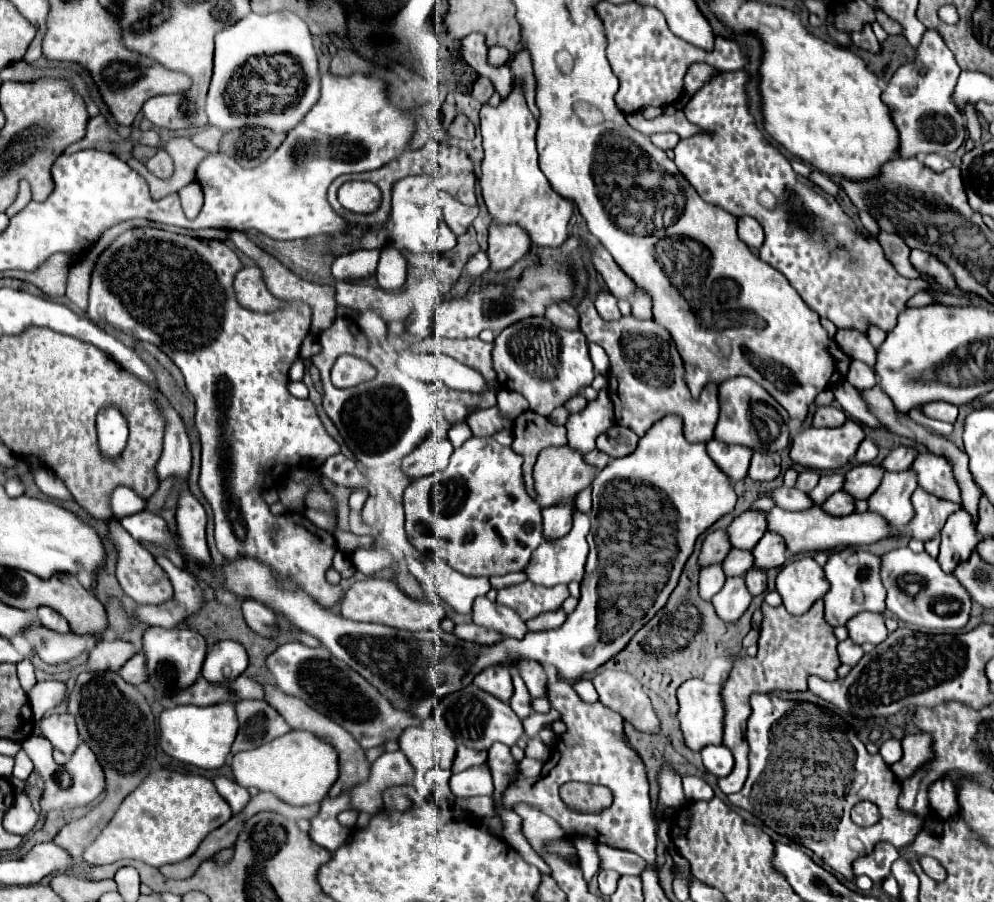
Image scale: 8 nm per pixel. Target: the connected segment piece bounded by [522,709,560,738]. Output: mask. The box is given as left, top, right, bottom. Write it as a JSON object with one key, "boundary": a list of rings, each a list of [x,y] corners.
{"boundary":[[[548,711],[548,713],[530,713],[530,717],[526,717],[523,720],[524,731],[529,738],[535,737],[540,732],[540,729],[546,725],[546,723],[552,723],[560,719],[560,714],[557,711]]]}

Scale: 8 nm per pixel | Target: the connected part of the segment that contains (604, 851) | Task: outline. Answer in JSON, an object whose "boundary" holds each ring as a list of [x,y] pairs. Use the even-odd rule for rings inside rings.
{"boundary":[[[598,843],[596,853],[600,859],[600,869],[614,869],[620,875],[640,875],[644,869],[642,859],[636,853],[624,851],[624,849],[614,849],[608,845]]]}

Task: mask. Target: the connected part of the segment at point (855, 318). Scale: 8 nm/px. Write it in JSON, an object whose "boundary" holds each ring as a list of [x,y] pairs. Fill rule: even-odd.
{"boundary":[[[744,71],[718,73],[710,81],[706,81],[702,89],[698,89],[686,103],[683,109],[686,119],[692,125],[700,127],[702,133],[680,139],[674,147],[674,163],[678,171],[698,191],[698,195],[706,199],[706,203],[718,205],[732,215],[750,215],[762,225],[766,243],[762,243],[760,247],[760,259],[780,271],[812,311],[816,311],[820,317],[830,319],[838,329],[852,327],[858,331],[866,331],[866,327],[874,323],[880,329],[890,331],[896,325],[896,315],[906,309],[906,301],[922,287],[928,287],[930,281],[924,277],[900,277],[894,267],[884,259],[878,241],[864,237],[856,229],[854,221],[844,215],[834,197],[826,195],[822,189],[816,189],[808,179],[796,175],[788,159],[768,141],[762,141],[762,131],[756,127],[754,117],[748,113],[744,93],[746,79],[748,77]],[[762,191],[770,191],[776,197],[774,209],[768,211],[758,203],[758,195]]]}

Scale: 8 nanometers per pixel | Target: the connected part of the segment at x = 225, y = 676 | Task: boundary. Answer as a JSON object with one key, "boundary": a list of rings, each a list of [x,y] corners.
{"boundary":[[[220,641],[210,647],[202,665],[202,677],[210,683],[228,683],[242,675],[246,667],[248,655],[240,643]]]}

